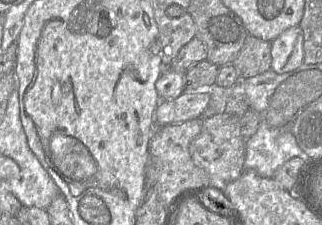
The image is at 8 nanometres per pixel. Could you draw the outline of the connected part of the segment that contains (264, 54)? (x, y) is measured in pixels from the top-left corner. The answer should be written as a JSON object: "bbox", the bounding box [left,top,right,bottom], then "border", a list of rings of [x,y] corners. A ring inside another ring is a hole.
{"bbox":[233,35,271,78],"border":[[[247,35],[233,61],[241,78],[249,78],[271,69],[271,42]]]}

